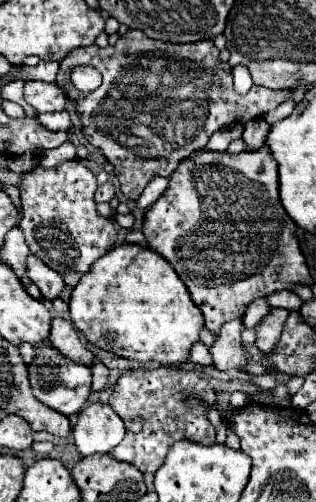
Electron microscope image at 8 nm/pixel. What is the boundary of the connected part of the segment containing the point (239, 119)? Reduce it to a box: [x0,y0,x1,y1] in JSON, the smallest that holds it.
[60,29,296,201]

